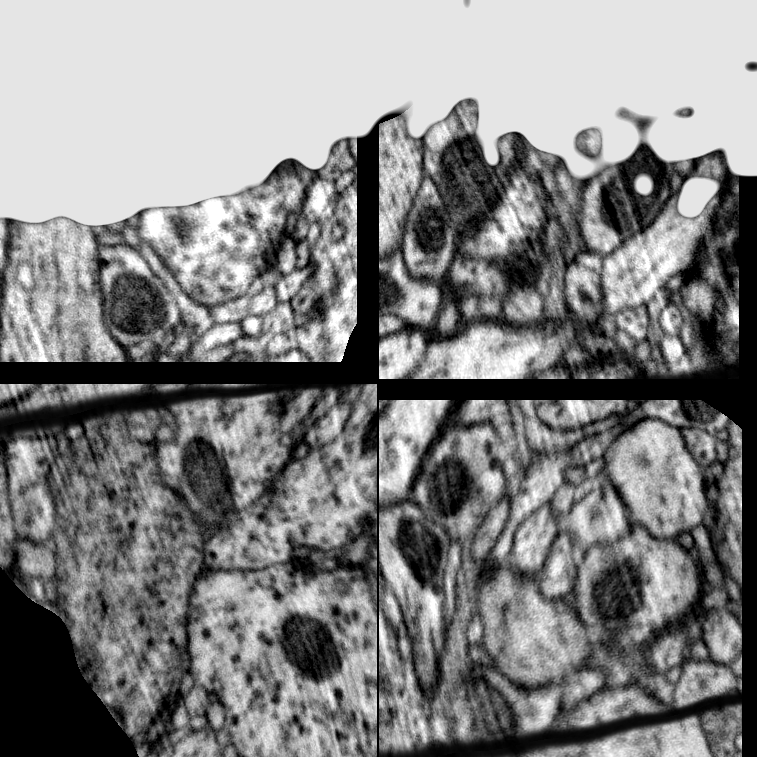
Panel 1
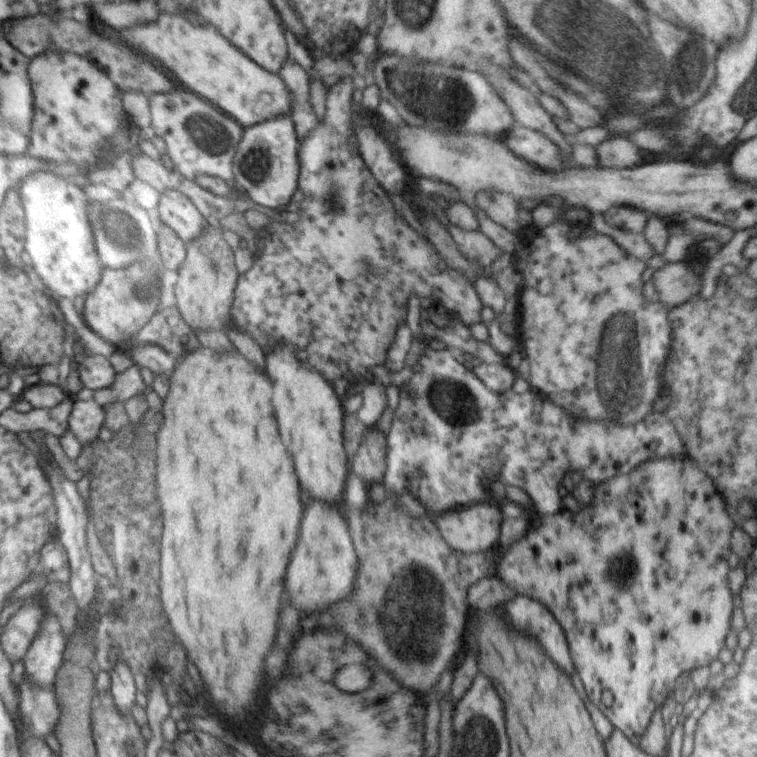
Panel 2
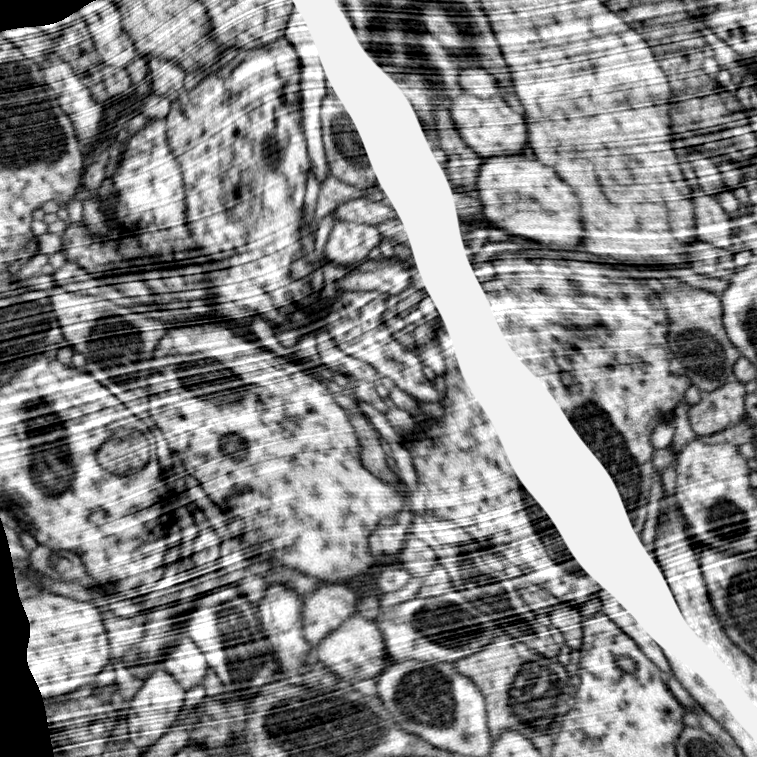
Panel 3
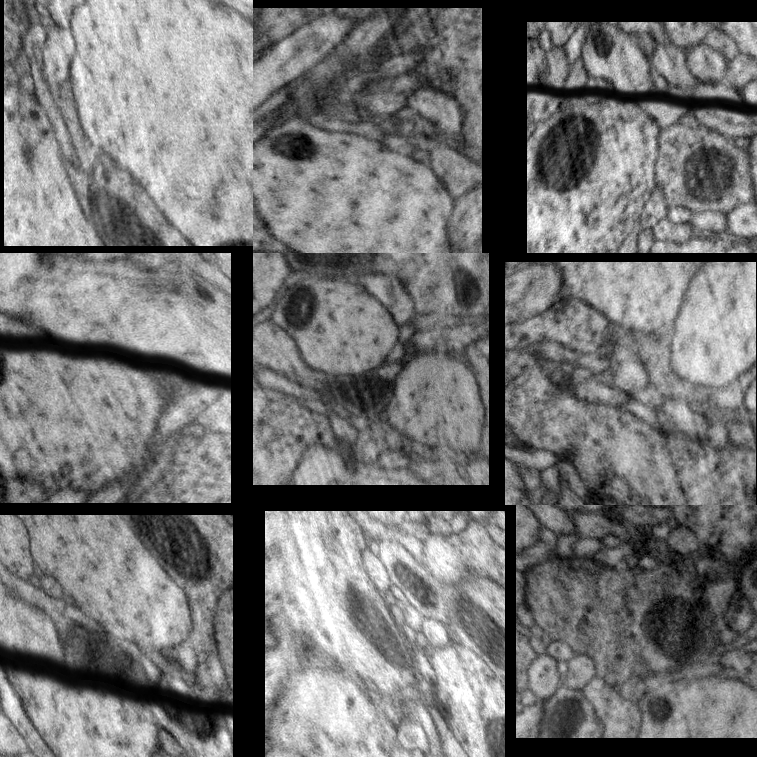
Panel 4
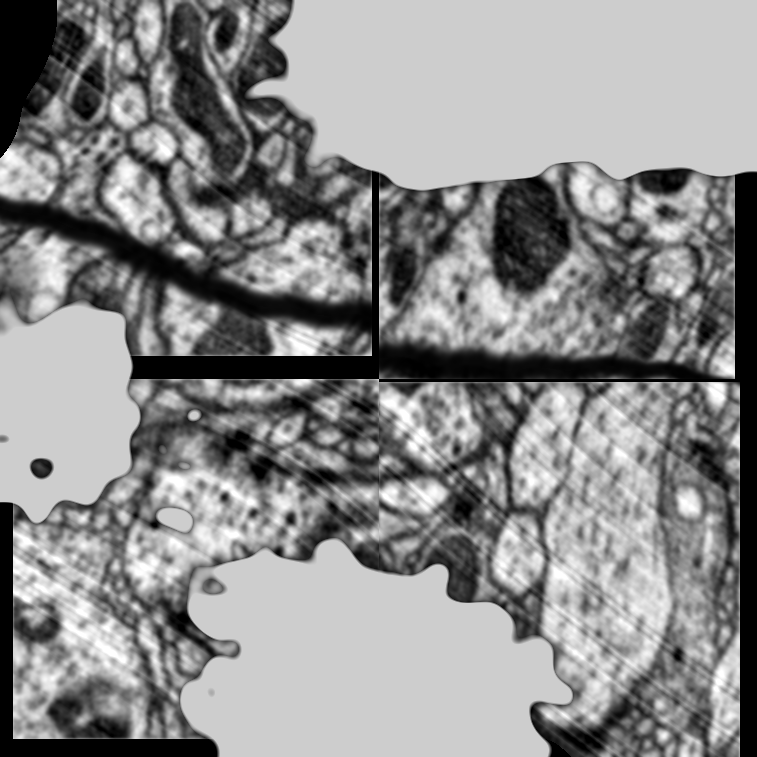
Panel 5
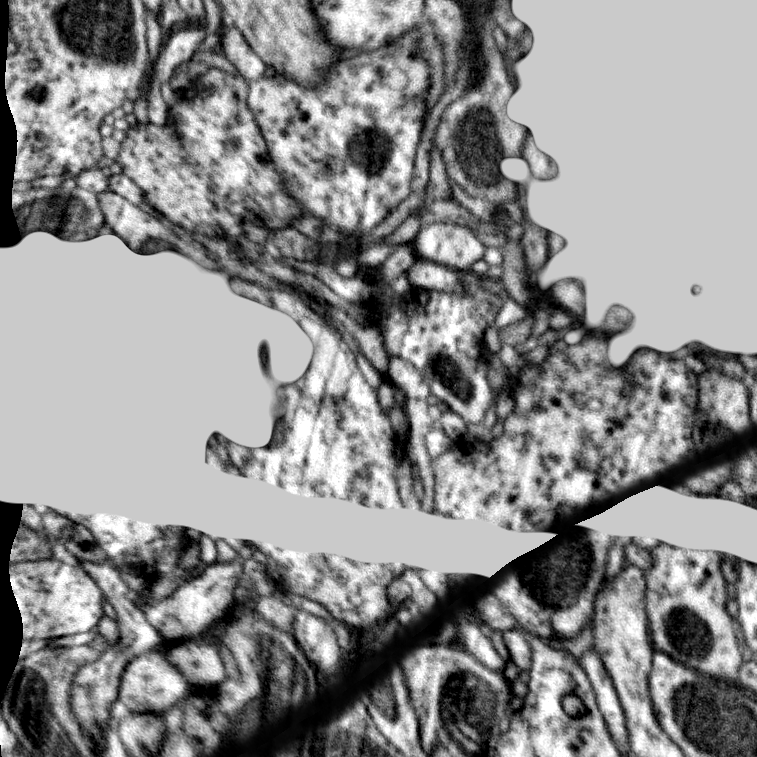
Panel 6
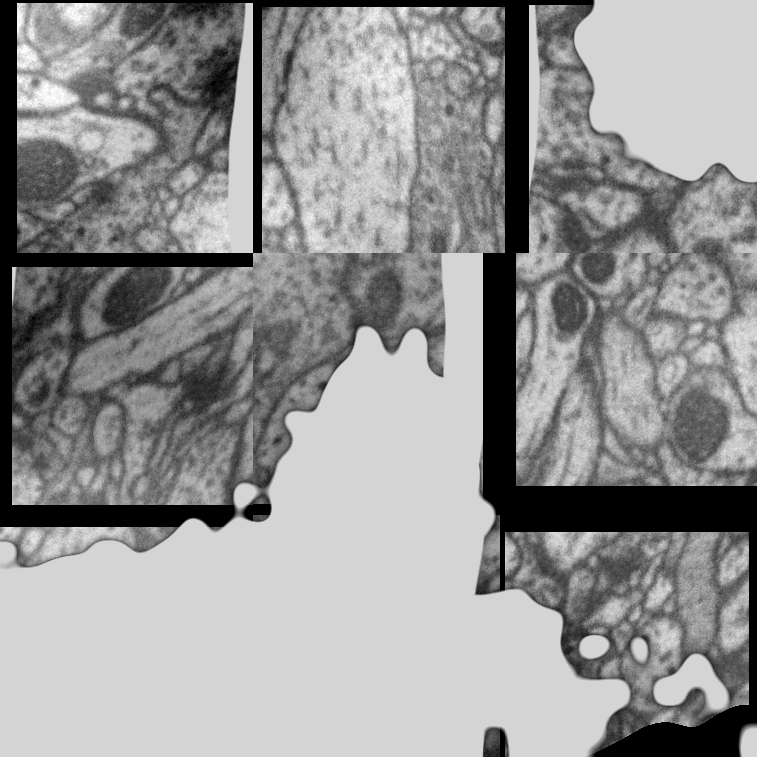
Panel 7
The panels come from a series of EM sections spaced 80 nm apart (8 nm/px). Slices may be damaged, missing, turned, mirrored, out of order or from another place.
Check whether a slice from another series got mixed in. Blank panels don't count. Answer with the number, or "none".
4

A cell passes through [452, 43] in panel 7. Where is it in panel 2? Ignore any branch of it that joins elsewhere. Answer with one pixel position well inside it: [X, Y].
[127, 384]

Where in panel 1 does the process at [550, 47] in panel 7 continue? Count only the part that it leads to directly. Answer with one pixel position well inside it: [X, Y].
[330, 426]

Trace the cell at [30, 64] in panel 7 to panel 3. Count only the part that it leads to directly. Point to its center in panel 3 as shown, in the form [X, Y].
[188, 664]

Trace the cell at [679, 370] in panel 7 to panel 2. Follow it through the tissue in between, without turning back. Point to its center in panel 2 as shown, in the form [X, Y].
[171, 248]

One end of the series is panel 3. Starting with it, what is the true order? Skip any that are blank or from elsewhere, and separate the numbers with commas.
3, 6, 5, 2, 1, 7

